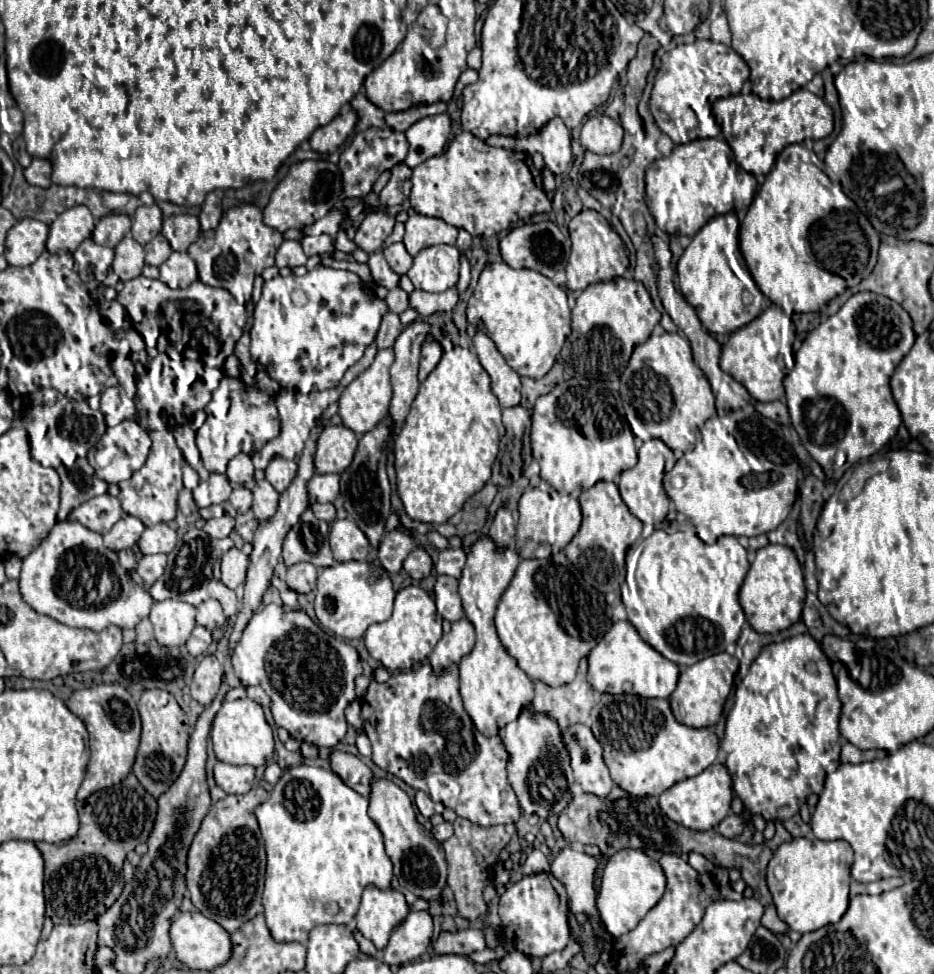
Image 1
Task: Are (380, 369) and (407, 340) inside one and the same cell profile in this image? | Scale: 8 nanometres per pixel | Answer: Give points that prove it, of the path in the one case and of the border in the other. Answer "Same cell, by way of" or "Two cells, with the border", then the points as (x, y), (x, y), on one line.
Two cells, with the border (389, 414), (390, 403), (392, 402), (393, 397), (390, 367), (396, 360), (393, 348)

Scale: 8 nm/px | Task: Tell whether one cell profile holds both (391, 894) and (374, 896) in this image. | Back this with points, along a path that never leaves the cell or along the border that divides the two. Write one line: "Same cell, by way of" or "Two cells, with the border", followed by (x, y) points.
Same cell, by way of (382, 897)

